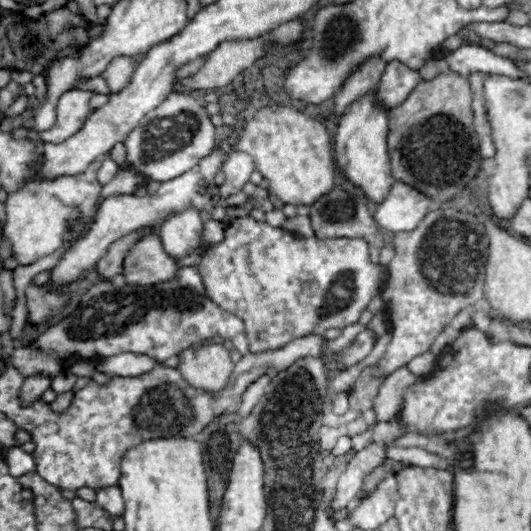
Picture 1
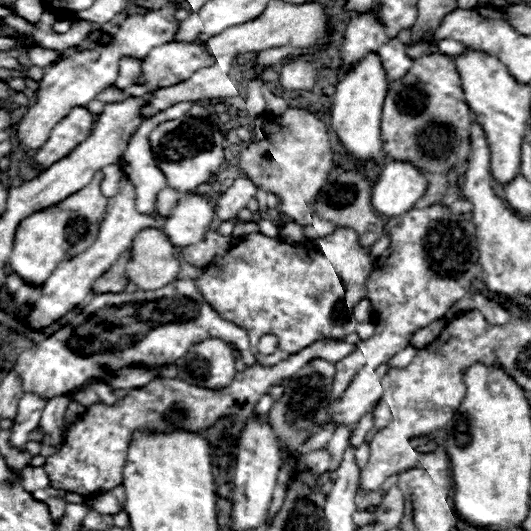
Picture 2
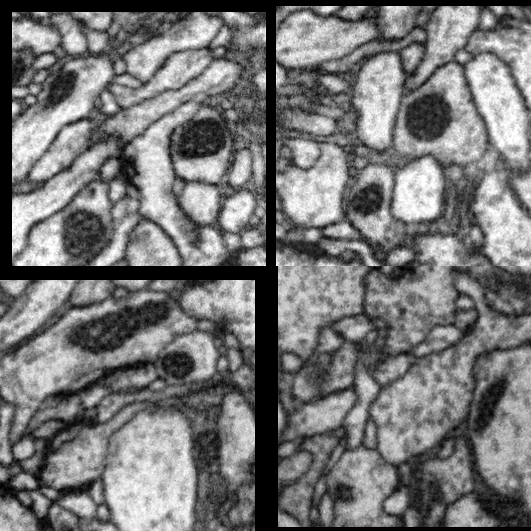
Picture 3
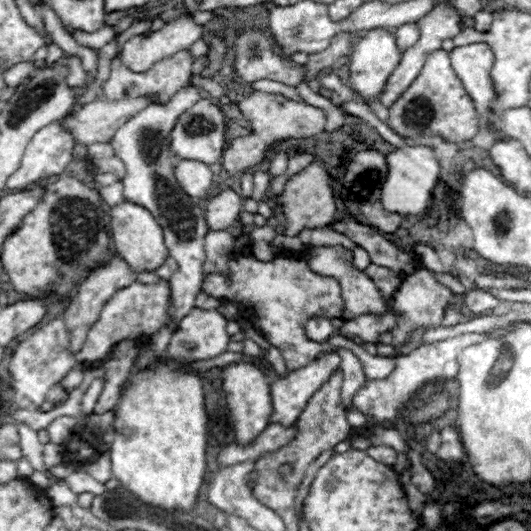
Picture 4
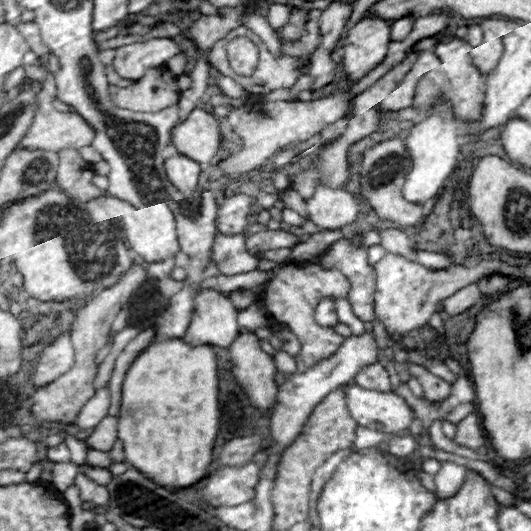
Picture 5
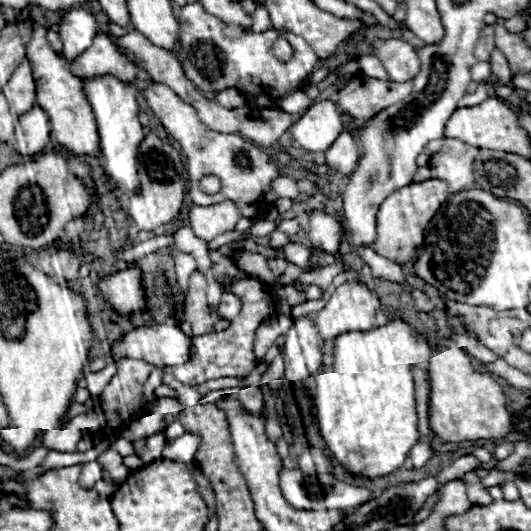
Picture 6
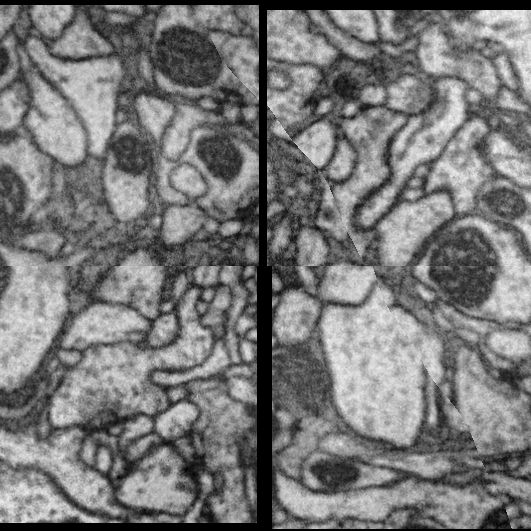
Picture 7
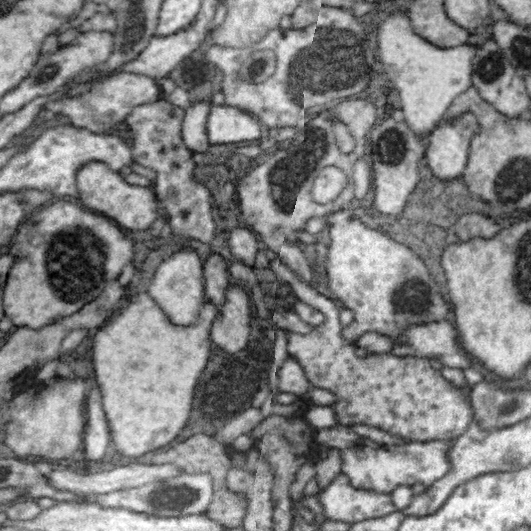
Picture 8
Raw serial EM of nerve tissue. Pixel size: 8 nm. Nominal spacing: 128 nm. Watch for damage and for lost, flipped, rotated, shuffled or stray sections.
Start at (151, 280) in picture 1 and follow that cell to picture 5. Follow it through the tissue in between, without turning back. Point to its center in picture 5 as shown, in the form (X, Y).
(149, 223)

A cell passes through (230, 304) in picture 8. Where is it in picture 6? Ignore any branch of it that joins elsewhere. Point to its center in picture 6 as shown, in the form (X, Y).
(303, 351)

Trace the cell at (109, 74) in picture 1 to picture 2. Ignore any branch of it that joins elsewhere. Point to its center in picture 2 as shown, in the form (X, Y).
(130, 70)

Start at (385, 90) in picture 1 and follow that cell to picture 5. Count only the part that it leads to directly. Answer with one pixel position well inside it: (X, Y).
(402, 28)

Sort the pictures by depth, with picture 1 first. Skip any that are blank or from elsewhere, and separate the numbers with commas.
1, 2, 3, 4, 5, 6, 7, 8

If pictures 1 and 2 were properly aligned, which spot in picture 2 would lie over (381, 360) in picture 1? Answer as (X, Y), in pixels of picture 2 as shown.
(375, 350)

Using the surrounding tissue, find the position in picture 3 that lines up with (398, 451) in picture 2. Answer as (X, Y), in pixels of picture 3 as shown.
(404, 437)

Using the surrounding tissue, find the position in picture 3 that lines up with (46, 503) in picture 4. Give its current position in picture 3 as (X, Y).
(35, 517)

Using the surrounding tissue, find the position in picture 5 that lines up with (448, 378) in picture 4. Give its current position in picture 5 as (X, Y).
(461, 372)

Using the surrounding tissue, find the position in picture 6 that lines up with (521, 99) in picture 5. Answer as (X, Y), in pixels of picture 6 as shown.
(32, 104)

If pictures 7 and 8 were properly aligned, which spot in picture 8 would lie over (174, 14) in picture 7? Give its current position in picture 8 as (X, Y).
(343, 12)

